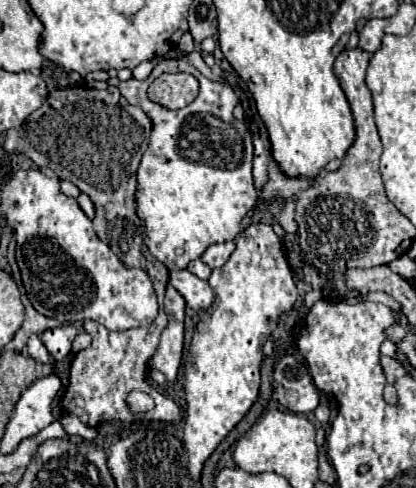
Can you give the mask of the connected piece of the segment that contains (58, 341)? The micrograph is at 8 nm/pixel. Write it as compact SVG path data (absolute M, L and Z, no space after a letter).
M73 325L47 329L41 335L43 345L47 347L47 351L51 353L51 357L55 361L61 361L61 359L65 359L71 353L71 343L73 343L75 337L77 337L77 329Z

